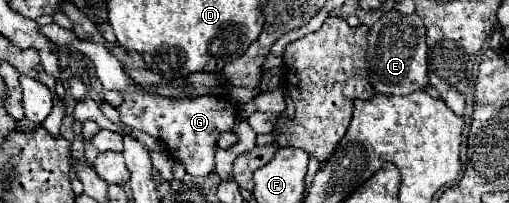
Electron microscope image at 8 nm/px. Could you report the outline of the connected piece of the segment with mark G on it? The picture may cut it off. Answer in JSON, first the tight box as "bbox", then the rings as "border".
{"bbox":[41,23,237,177],"border":[[[49,23],[41,27],[41,33],[57,43],[57,45],[73,45],[75,49],[79,49],[83,55],[91,57],[91,61],[97,67],[97,77],[101,79],[103,87],[107,89],[117,89],[123,93],[125,101],[119,107],[121,113],[121,121],[129,127],[135,127],[139,131],[145,131],[149,135],[153,135],[155,139],[163,139],[163,143],[167,145],[169,153],[173,159],[181,161],[187,169],[189,175],[193,177],[205,177],[215,169],[215,159],[213,159],[213,151],[215,151],[215,143],[221,131],[227,131],[233,127],[235,119],[237,119],[237,109],[235,105],[227,105],[227,101],[213,97],[213,95],[203,95],[203,97],[159,97],[159,93],[143,93],[143,87],[137,85],[123,69],[123,65],[101,45],[97,43],[87,43],[87,41],[79,41],[73,31],[59,27],[57,23]]]}

